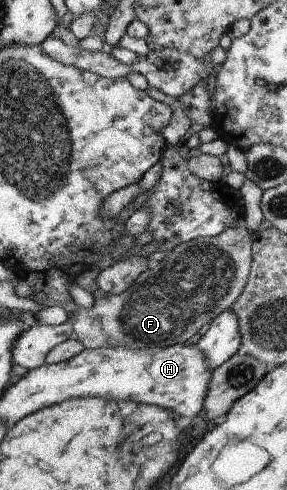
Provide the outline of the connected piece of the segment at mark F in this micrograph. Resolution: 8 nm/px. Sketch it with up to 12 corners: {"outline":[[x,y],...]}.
{"outline":[[242,220],[178,243],[69,314],[83,349],[185,343],[251,269]]}

